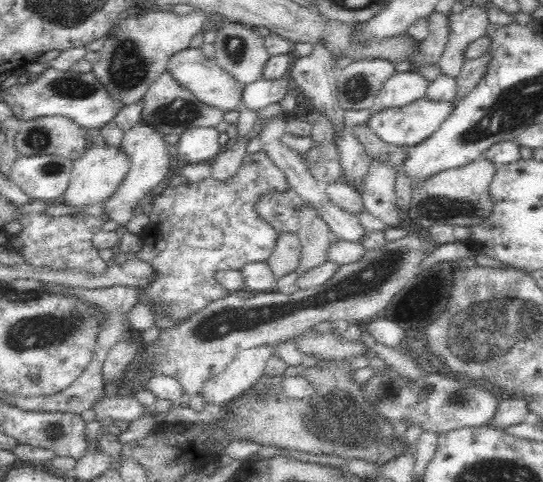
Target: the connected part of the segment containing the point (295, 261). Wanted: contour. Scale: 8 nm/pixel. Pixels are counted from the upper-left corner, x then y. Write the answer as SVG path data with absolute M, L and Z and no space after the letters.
M278 233L277 243L266 259L274 280L295 271L300 264L301 246L297 235Z

